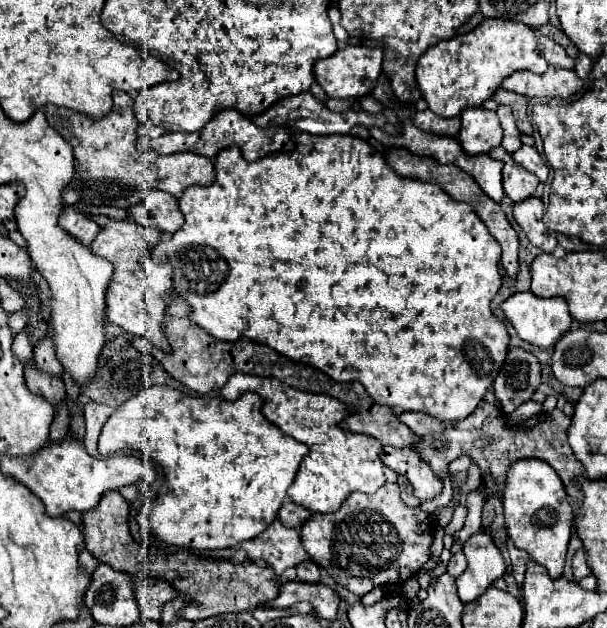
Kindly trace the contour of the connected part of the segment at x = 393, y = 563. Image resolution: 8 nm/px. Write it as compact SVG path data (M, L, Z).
M385 483L373 495L351 493L335 513L313 513L301 527L301 543L319 567L323 567L339 585L361 597L375 587L385 587L387 583L401 583L415 577L431 557L429 549L433 543L433 527L429 513L425 513L421 507L407 507L401 501L397 483Z

